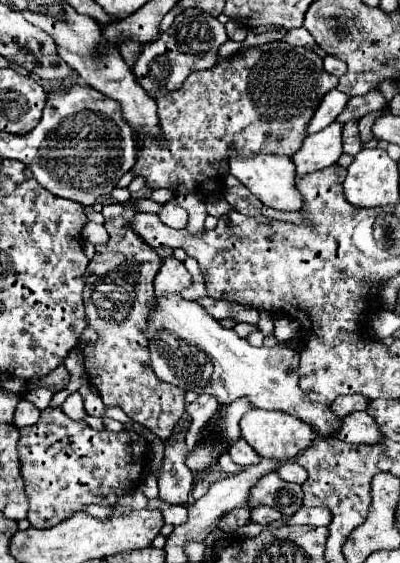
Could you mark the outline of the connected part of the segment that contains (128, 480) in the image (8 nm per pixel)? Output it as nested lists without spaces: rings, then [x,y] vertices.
[[[61,408],[43,410],[35,426],[21,428],[21,472],[33,528],[51,528],[89,504],[115,506],[121,496],[135,490],[149,464],[147,444],[131,430],[97,432],[87,422],[67,418]]]

